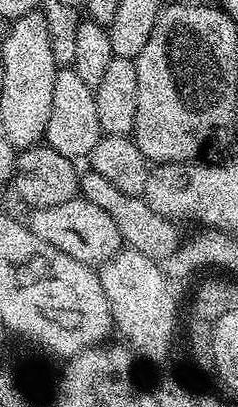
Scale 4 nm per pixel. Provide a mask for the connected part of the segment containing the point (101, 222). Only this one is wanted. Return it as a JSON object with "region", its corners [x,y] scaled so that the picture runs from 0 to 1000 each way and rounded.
{"region":[[[336,479],[282,499],[248,499],[248,509],[143,514],[130,531],[139,536],[118,536],[113,550],[147,577],[164,577],[164,587],[214,597],[214,607],[248,607],[248,617],[298,627],[298,636],[332,636],[357,651],[420,654],[517,609],[508,570],[500,558],[483,558],[483,538],[466,538],[433,509],[408,509]]]}

